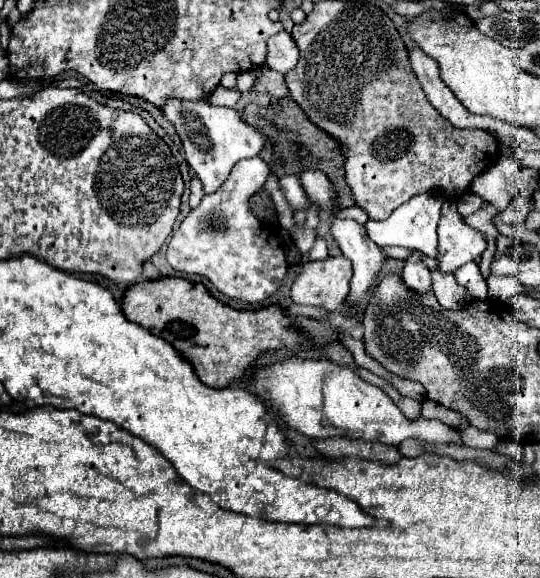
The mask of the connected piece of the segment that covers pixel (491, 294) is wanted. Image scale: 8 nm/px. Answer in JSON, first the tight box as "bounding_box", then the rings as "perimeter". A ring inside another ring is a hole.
{"bounding_box":[486,274,524,302],"perimeter":[[[490,274],[486,278],[488,284],[488,298],[506,302],[510,298],[514,298],[516,294],[520,294],[524,288],[522,284],[514,278],[514,276],[498,276],[498,274]]]}

